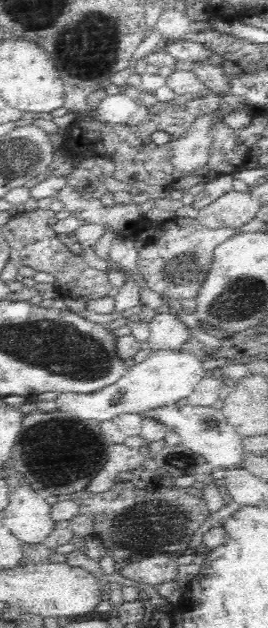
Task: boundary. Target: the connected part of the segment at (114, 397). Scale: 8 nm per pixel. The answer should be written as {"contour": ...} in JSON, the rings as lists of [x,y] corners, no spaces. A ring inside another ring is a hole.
{"contour":[[[159,349],[149,353],[142,363],[129,368],[127,374],[102,391],[80,395],[72,392],[57,397],[57,410],[75,420],[112,421],[121,414],[141,414],[143,411],[185,402],[204,379],[203,359],[180,349]]]}

